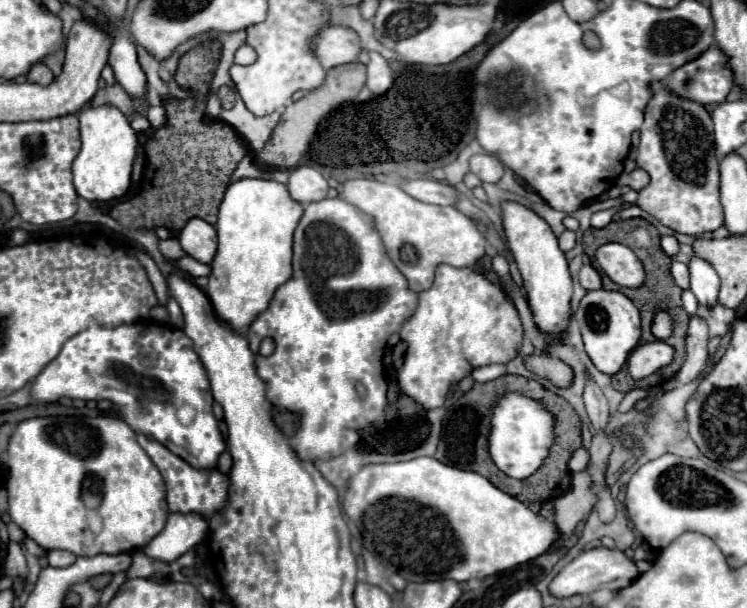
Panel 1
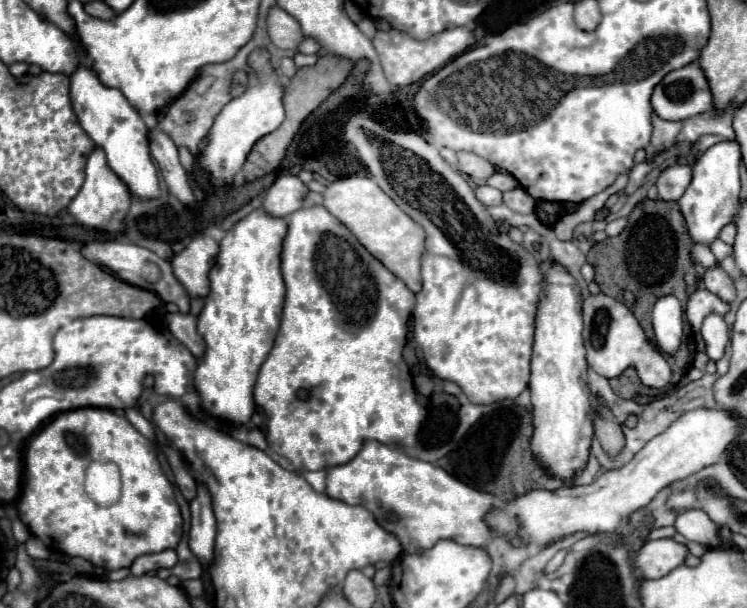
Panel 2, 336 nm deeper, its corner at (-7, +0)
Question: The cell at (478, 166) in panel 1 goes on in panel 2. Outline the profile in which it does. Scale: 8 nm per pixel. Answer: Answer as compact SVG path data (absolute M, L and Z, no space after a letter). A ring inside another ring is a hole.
M459 151L457 153L457 159L459 159L459 165L457 165L459 171L465 173L465 175L469 175L475 181L481 181L483 183L483 181L487 181L495 173L495 167L489 161L485 161L483 157L475 155L475 153Z

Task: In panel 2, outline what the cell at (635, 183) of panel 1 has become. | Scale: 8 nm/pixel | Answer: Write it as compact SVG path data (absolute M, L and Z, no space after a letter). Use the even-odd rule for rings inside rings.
M671 165L657 179L659 197L667 199L667 201L677 201L685 193L689 183L691 183L691 167L689 165Z

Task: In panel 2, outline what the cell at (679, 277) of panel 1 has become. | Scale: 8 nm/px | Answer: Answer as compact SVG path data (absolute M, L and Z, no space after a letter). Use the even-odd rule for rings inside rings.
M699 289L689 297L687 303L687 319L693 327L695 333L699 333L701 323L707 315L717 313L717 315L725 315L731 309L731 305L727 301L723 301L721 297L717 297L715 293L707 291L707 289Z

